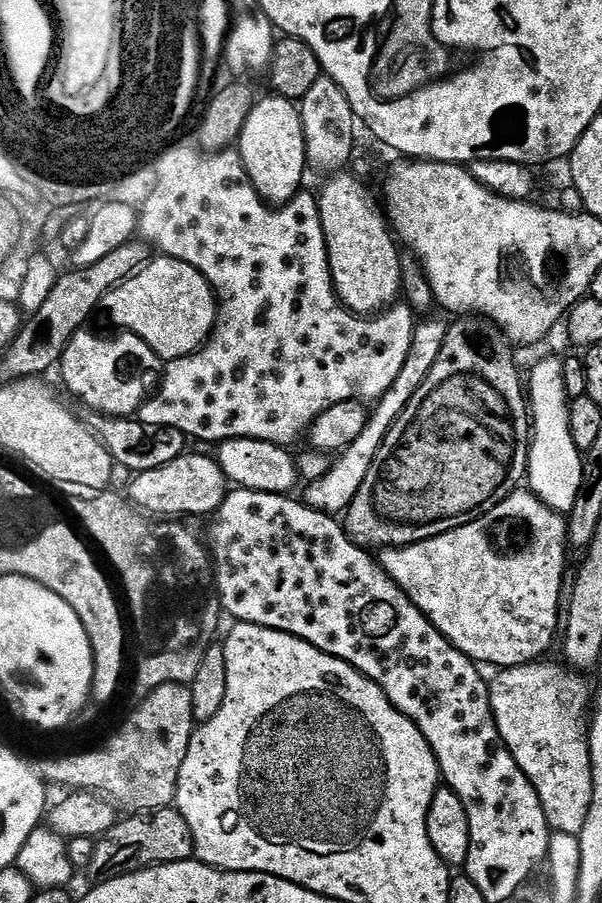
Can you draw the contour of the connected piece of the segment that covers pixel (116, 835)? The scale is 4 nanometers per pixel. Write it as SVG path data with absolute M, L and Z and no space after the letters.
M175 806L160 808L151 814L132 814L129 820L117 819L106 834L98 838L98 868L100 864L101 881L113 880L155 864L173 864L191 860L194 856L194 842L186 818Z

